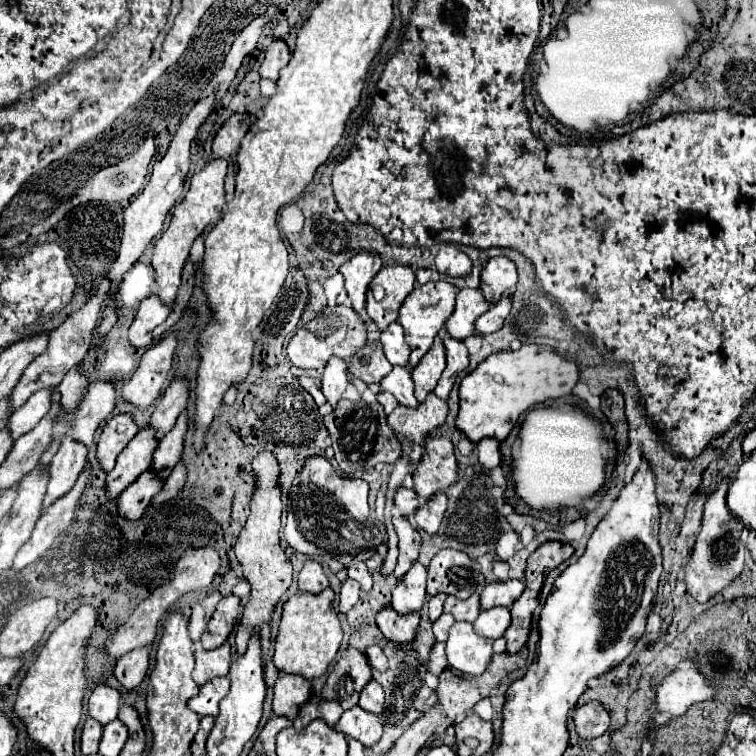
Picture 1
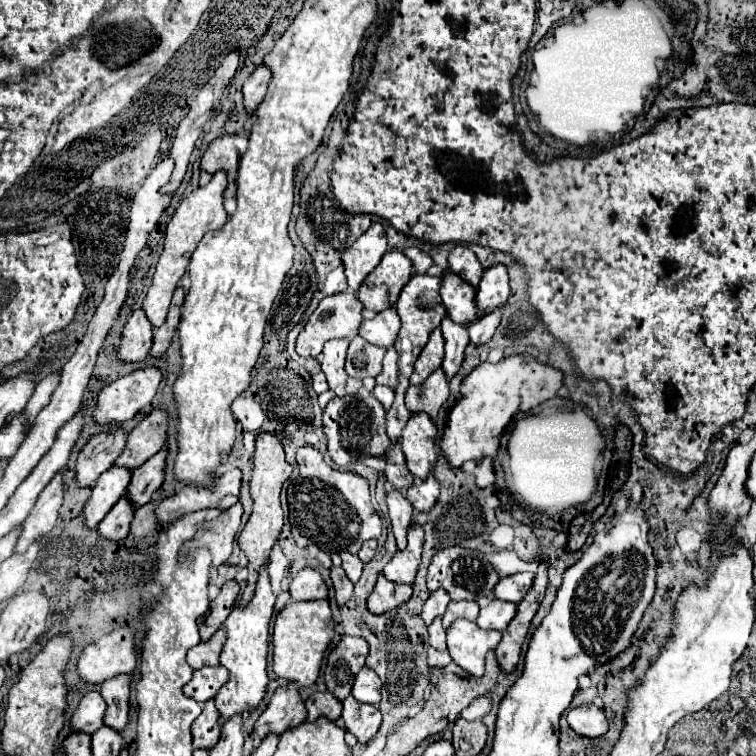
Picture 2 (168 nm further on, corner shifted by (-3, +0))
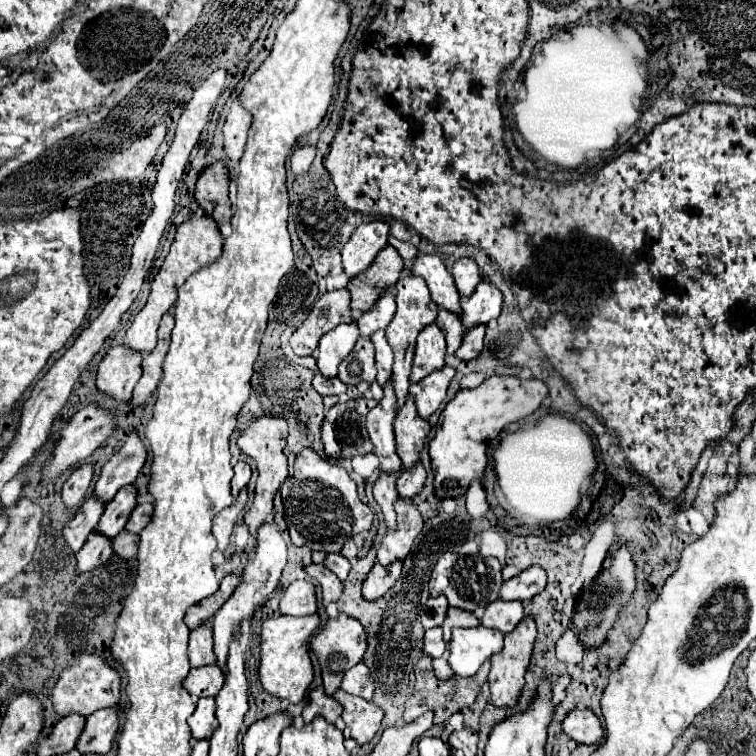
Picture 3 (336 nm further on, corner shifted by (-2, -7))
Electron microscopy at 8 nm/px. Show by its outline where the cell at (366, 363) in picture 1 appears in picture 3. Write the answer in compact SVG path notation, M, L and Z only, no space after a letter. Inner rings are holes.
M370 339L356 341L354 351L340 363L338 379L346 385L358 385L360 381L372 383L376 379L374 343Z

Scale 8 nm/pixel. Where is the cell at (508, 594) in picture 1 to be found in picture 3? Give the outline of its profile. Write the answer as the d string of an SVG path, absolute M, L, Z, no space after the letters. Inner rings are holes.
M534 565L524 569L520 575L504 581L500 589L502 601L530 601L534 595L538 595L546 585L546 573L542 567Z

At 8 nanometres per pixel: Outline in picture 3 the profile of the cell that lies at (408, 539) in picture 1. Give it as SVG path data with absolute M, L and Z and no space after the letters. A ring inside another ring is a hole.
M380 475L380 479L374 483L374 499L384 513L386 527L396 531L396 511L394 511L394 505L398 501L396 475Z

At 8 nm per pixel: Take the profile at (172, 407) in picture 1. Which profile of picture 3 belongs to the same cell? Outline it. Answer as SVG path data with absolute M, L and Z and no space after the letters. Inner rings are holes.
M132 431L126 437L126 443L120 447L120 451L114 453L114 457L102 467L102 473L100 473L100 479L96 481L94 493L102 501L114 499L114 495L118 493L120 487L136 481L146 459L148 459L148 451L142 445L142 439L138 437L138 433Z

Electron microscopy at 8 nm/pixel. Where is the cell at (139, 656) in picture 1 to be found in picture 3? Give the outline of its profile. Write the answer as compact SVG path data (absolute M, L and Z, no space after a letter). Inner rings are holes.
M118 705L98 709L98 711L94 711L94 715L88 717L76 749L82 755L86 755L86 753L106 755L112 749L112 741L114 741L118 729L120 729Z

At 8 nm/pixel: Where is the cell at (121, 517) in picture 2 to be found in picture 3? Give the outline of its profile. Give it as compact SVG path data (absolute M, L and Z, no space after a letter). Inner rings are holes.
M92 533L90 539L84 543L84 547L76 553L76 561L78 561L76 573L86 573L96 569L102 563L106 563L112 555L114 555L112 541L106 535Z

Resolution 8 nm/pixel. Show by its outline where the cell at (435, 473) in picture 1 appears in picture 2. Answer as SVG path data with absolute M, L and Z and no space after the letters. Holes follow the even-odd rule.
M411 414L407 426L403 428L401 448L407 458L407 468L419 480L423 480L435 466L435 458L439 454L437 428L429 416Z

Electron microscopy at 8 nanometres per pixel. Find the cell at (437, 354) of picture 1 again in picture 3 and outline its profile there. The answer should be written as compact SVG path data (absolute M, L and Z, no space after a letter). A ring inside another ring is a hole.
M432 323L430 327L426 327L418 335L418 345L416 345L416 355L414 355L414 363L412 363L410 381L418 383L420 379L430 375L432 371L442 369L446 365L444 355L446 355L444 335L438 329L438 325Z

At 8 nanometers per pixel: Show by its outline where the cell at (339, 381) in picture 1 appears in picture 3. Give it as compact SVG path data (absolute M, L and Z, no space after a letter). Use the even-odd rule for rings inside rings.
M356 323L338 325L334 331L326 333L318 345L318 369L324 377L334 379L338 377L338 365L344 357L354 349L358 341L358 327Z

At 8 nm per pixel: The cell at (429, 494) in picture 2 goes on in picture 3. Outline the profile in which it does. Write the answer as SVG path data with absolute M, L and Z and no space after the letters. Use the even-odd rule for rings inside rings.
M420 463L414 469L404 469L402 475L396 481L400 497L402 499L412 499L412 497L420 495L420 491L424 489L424 481L426 481L426 471Z

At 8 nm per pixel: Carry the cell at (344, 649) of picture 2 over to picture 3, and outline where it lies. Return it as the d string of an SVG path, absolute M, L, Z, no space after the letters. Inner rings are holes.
M338 615L336 619L330 619L326 623L326 627L312 637L312 651L316 653L320 667L322 667L322 679L324 679L324 691L326 695L334 695L340 685L342 685L342 677L348 669L352 669L354 665L358 665L364 657L366 651L366 635L362 625L356 619L350 619L346 615Z

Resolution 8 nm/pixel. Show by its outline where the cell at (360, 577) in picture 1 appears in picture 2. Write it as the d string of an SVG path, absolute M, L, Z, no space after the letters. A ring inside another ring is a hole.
M341 552L341 560L343 560L341 568L345 570L347 578L349 578L349 580L353 580L353 582L357 582L357 580L359 580L359 576L361 576L363 562L361 562L355 554L351 554L351 552Z

